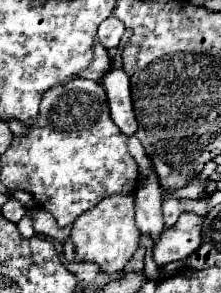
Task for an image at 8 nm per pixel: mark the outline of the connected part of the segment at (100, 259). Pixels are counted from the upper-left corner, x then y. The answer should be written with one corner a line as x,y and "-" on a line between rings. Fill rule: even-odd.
115,194
113,198
103,198
97,206
87,210
77,218
71,228
71,242
75,246
75,260
89,260
99,264
99,268
107,274
123,272
131,256
139,246
141,232
135,226
135,210
133,210
133,194
121,196

